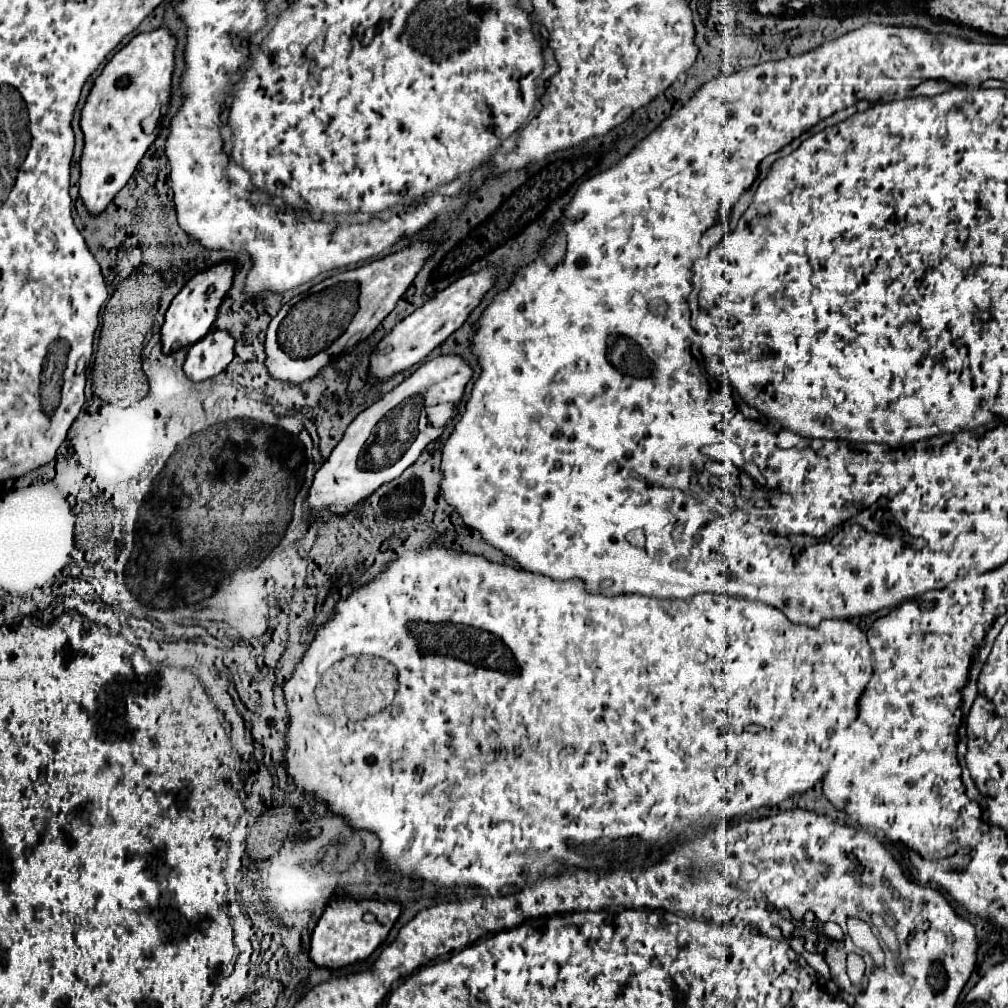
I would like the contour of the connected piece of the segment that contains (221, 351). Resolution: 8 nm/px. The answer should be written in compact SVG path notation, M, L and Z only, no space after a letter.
M209 331L201 341L189 347L185 373L191 381L205 381L219 375L233 359L235 339L227 331Z

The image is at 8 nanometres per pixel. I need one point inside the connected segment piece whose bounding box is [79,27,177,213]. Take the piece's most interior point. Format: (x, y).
(138, 78)

